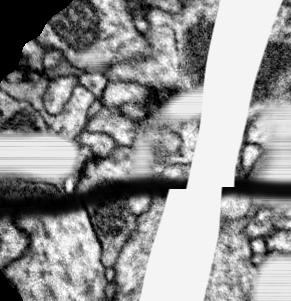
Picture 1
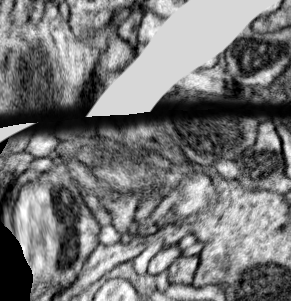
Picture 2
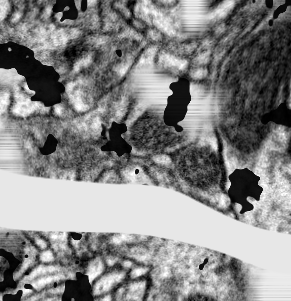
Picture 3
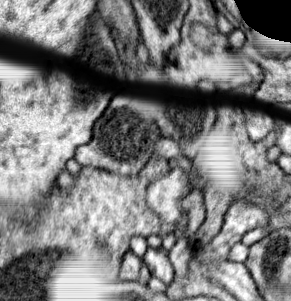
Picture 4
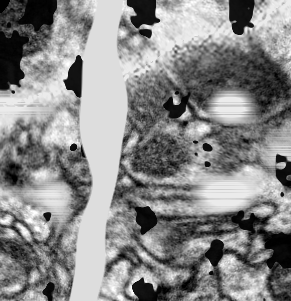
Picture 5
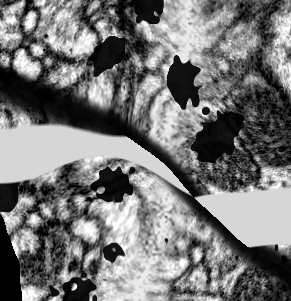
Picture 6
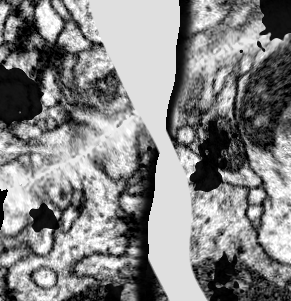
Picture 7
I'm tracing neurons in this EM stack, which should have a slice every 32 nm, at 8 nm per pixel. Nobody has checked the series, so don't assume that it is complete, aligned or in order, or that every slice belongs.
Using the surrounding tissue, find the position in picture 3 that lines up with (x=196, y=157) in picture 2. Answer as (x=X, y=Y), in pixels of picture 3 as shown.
(x=136, y=152)

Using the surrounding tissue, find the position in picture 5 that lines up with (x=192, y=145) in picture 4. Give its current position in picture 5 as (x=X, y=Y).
(x=128, y=161)

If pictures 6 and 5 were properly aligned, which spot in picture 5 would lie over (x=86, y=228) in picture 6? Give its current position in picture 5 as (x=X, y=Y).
(x=25, y=233)

